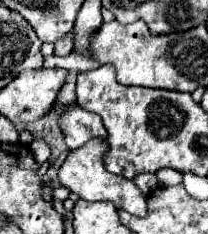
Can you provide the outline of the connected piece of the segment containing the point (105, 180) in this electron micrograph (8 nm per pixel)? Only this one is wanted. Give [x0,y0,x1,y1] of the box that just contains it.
[58,138,148,216]

